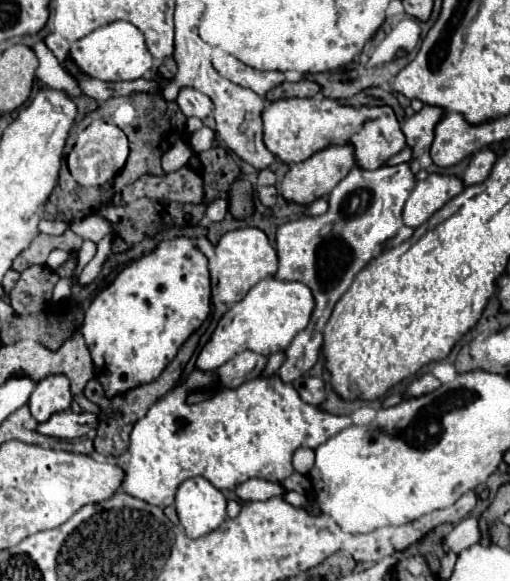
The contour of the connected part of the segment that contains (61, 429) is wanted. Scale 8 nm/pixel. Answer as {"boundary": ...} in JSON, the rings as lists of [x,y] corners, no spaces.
{"boundary":[[[61,411],[51,415],[45,423],[37,423],[35,431],[47,437],[57,439],[75,439],[81,435],[87,435],[97,427],[97,417],[93,413],[73,413],[73,411]]]}

